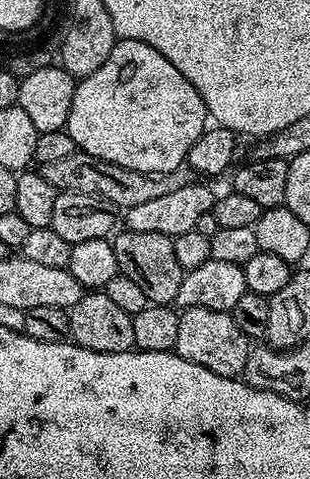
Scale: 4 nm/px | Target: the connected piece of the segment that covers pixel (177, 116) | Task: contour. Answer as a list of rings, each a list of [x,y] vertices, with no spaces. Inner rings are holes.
[[[118,38],[112,52],[108,52],[108,60],[75,85],[72,112],[68,112],[64,128],[83,154],[108,160],[108,164],[120,164],[120,168],[132,168],[132,172],[172,172],[185,163],[188,148],[207,130],[208,115],[200,92],[184,80],[172,60],[164,60],[156,48],[140,40]]]

